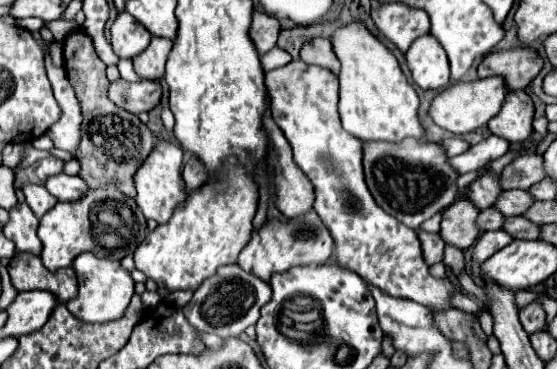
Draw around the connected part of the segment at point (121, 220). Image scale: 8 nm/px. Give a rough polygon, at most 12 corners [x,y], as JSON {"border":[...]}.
{"border":[[116,188],[58,202],[40,220],[50,272],[82,252],[122,260],[146,218]]}

